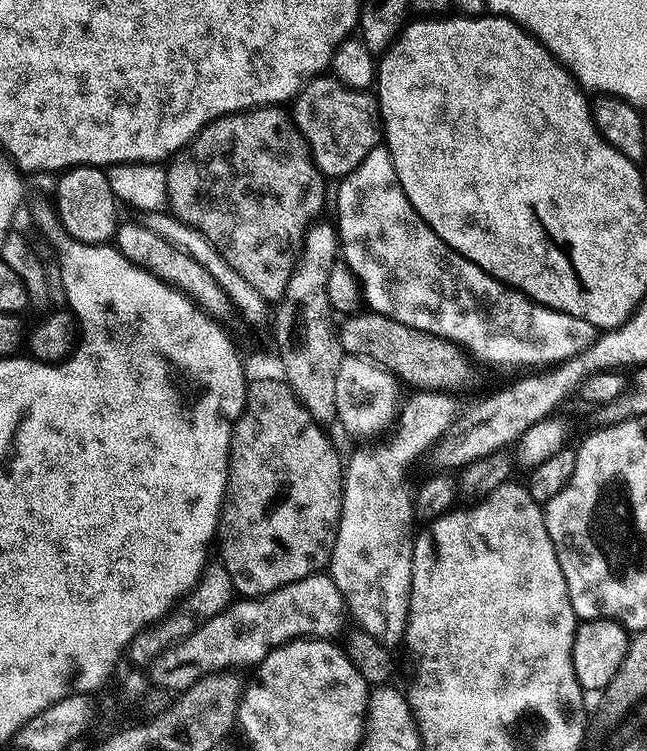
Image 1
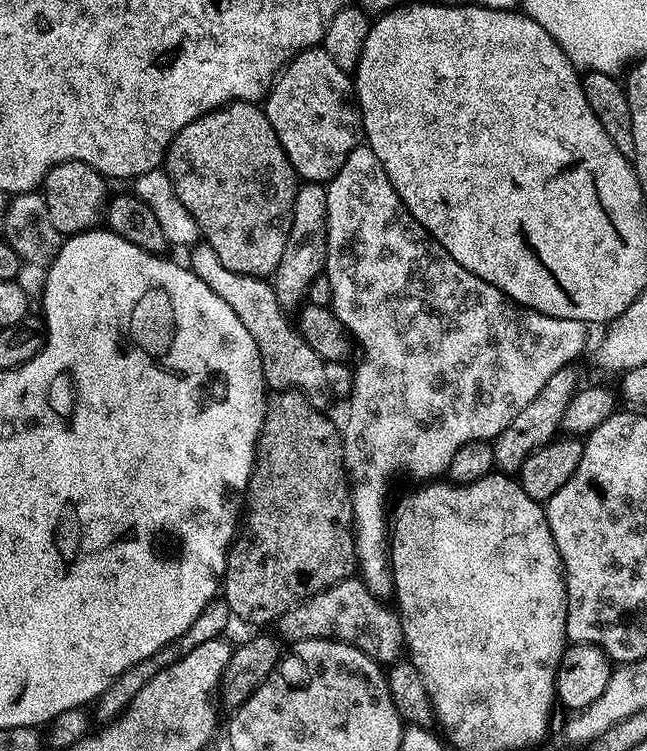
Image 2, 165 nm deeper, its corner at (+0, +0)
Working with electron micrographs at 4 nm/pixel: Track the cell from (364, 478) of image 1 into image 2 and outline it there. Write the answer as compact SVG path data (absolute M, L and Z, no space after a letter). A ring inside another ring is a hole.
M367 146L356 148L346 158L342 170L333 180L327 181L328 190L328 263L326 275L332 290L331 309L336 317L347 326L355 341L364 347L365 360L360 369L354 372L352 394L347 401L348 417L342 423L342 439L344 442L344 466L348 470L348 478L352 489L352 519L354 521L354 535L356 538L356 559L358 572L364 584L374 595L388 598L393 595L392 566L390 563L390 520L384 517L384 507L388 504L388 483L395 476L409 476L416 482L432 482L443 477L450 466L450 458L458 454L466 442L475 440L495 440L497 434L506 430L514 418L518 418L518 410L526 406L526 402L534 402L534 394L546 386L546 381L558 370L569 367L580 356L584 343L588 340L589 329L581 320L563 320L550 318L546 314L536 312L532 308L523 308L515 304L502 290L498 290L490 282L478 278L466 266L458 266L450 254L427 232L410 214L410 210L398 198L386 170L382 170L382 162L374 154L374 150Z

